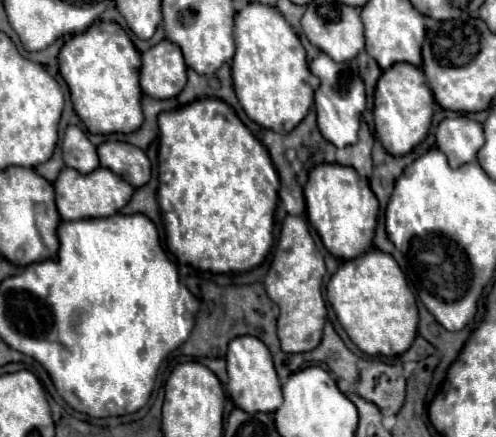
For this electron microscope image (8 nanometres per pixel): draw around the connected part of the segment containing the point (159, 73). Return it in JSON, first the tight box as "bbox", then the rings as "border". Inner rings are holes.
{"bbox":[141,40,187,98],"border":[[[161,40],[141,54],[141,90],[151,98],[175,98],[187,82],[181,48]]]}

